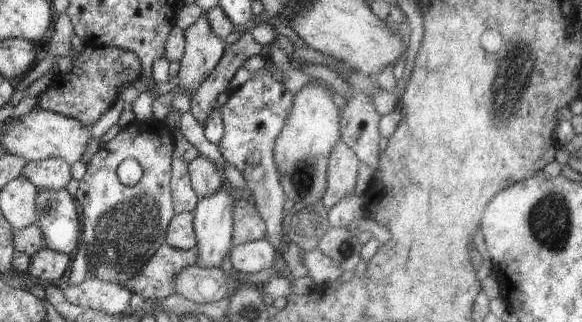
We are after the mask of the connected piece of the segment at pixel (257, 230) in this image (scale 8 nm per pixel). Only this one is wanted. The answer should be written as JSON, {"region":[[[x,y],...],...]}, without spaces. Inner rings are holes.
{"region":[[[235,200],[234,245],[266,240],[267,224],[254,204]]]}

